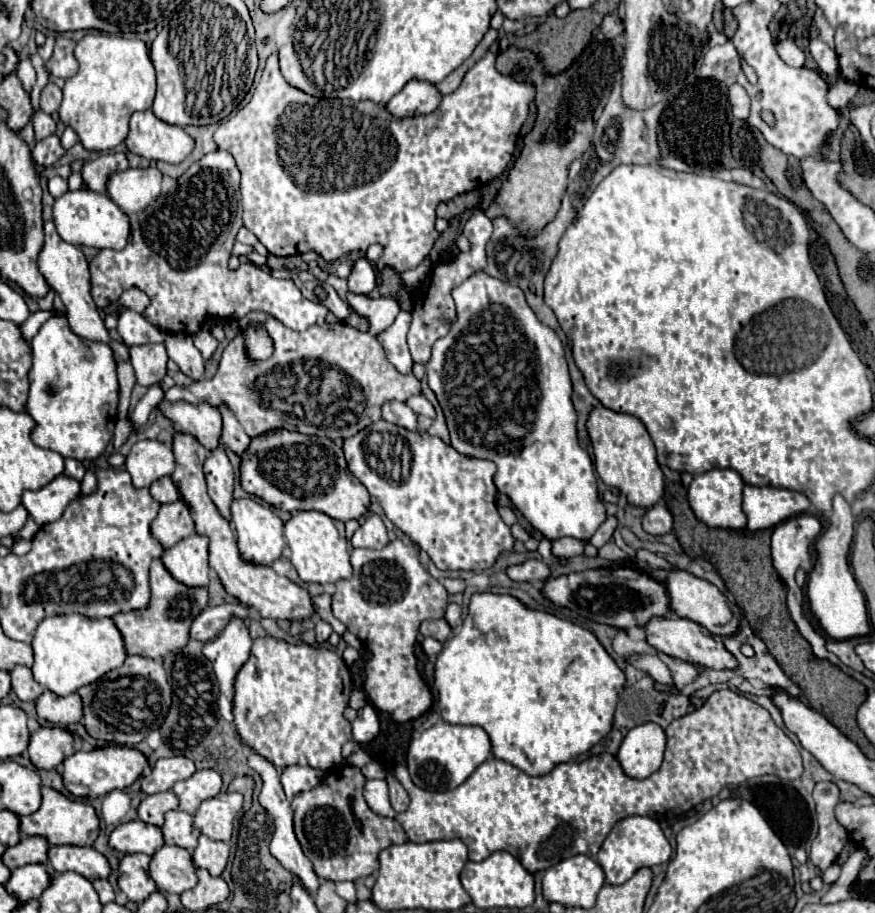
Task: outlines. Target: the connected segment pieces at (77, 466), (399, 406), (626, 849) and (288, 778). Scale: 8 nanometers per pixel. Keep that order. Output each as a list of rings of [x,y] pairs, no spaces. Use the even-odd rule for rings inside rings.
[[[67,458],[65,460],[65,474],[75,478],[75,480],[81,480],[83,474],[85,474],[85,466],[79,460],[75,460],[75,458]]]
[[[397,400],[385,402],[383,404],[383,420],[403,426],[407,430],[417,430],[417,416],[405,402],[397,402]]]
[[[629,816],[629,818],[619,820],[613,826],[613,830],[609,832],[609,836],[605,838],[605,842],[597,854],[597,862],[601,864],[601,868],[605,872],[605,880],[609,884],[623,884],[639,868],[663,864],[669,858],[671,858],[671,846],[667,842],[667,838],[663,836],[661,826],[647,816]]]
[[[287,766],[281,772],[281,784],[287,794],[287,800],[293,800],[295,794],[311,790],[321,780],[321,772],[309,766]]]

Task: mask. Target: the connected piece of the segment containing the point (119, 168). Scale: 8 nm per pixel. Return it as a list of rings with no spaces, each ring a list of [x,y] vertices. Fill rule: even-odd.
[[[109,152],[109,154],[101,154],[97,160],[85,162],[81,174],[85,180],[85,186],[89,190],[95,190],[99,194],[107,194],[107,182],[113,174],[117,172],[125,172],[129,168],[125,154],[121,152]]]

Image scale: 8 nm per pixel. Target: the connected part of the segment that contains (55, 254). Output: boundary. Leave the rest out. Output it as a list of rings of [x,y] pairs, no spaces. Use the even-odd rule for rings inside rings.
[[[49,220],[43,224],[43,232],[45,232],[45,244],[43,244],[43,250],[39,254],[39,270],[43,274],[43,278],[47,280],[47,284],[59,294],[59,298],[63,300],[65,304],[65,316],[69,320],[69,326],[73,330],[73,334],[85,338],[85,340],[91,340],[91,342],[103,342],[107,344],[111,350],[113,350],[113,358],[115,362],[125,362],[127,360],[127,354],[129,354],[129,348],[123,344],[123,342],[115,342],[99,312],[97,312],[97,306],[93,302],[93,296],[91,296],[91,280],[89,280],[89,264],[87,264],[87,258],[85,254],[81,252],[79,246],[73,246],[65,240],[61,240],[61,236],[57,234],[55,230],[55,224]]]

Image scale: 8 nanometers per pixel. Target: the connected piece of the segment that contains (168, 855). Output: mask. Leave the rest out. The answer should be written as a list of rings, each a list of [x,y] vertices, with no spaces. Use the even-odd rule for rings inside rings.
[[[163,846],[153,854],[149,874],[155,884],[171,894],[183,894],[197,886],[197,868],[191,854],[179,846]]]

